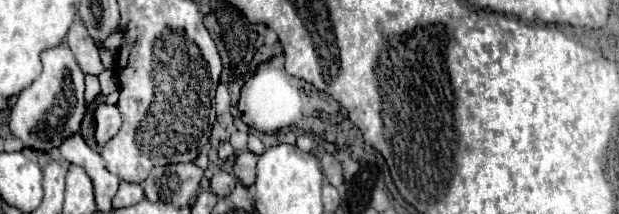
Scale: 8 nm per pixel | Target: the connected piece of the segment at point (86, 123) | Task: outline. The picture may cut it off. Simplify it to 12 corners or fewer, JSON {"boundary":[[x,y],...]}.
{"boundary":[[96,102],[88,104],[80,134],[92,150],[94,140],[94,110]]}

